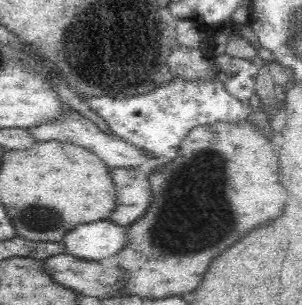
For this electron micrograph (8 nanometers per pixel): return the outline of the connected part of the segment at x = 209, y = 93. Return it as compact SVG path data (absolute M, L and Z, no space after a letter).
M176 76L146 94L117 97L104 94L82 99L108 122L113 134L140 148L146 155L162 158L169 163L178 157L182 141L197 126L215 122L240 124L248 116L248 109L242 105L242 101L226 91L216 76L203 81Z

